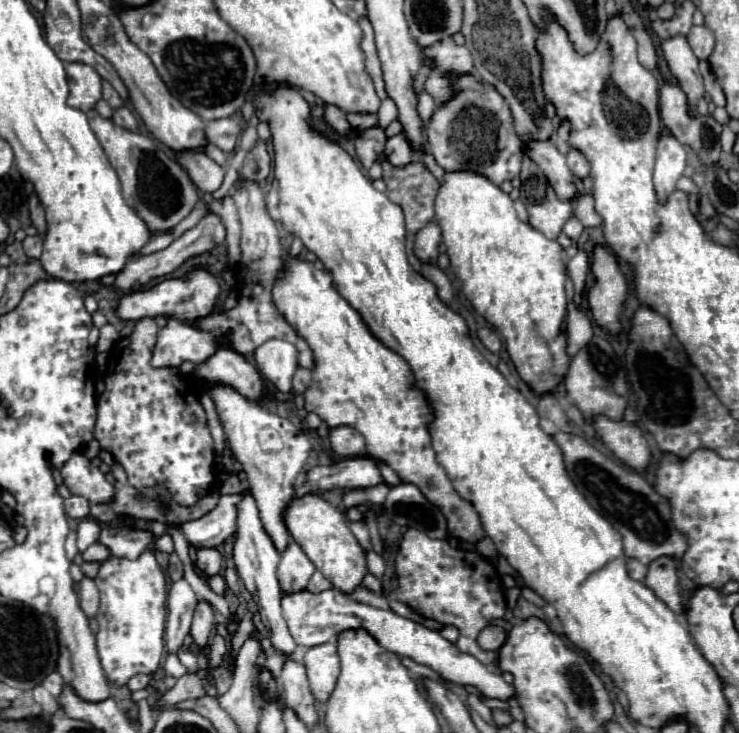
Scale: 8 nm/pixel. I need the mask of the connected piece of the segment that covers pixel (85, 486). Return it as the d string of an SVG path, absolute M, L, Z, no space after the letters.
M74 452L60 472L68 490L88 498L90 504L110 502L114 496L114 486L104 478L100 468L84 456L84 452Z

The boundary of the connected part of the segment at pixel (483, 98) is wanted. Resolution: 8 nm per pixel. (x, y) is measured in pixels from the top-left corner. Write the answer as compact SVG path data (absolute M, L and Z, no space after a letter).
M460 76L454 84L458 88L456 98L442 104L432 116L430 124L426 126L428 150L434 154L436 162L444 170L474 170L478 174L486 174L486 178L490 178L498 186L504 180L512 180L514 176L520 174L522 150L520 150L520 138L514 130L514 120L510 108L506 106L506 100L492 86L482 84L476 76Z

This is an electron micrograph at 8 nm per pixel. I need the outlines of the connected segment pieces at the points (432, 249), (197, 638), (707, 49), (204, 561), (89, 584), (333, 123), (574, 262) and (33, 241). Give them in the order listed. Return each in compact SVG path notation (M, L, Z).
M428 222L414 240L414 254L422 260L422 262L430 262L434 264L438 260L438 246L442 240L442 230L436 222Z
M200 600L198 602L198 608L194 612L194 620L192 620L192 626L190 626L190 636L194 640L194 644L198 646L198 650L206 648L208 646L208 636L214 628L214 614L212 614L212 608L206 600Z
M692 26L692 30L686 34L694 54L700 58L700 60L706 60L712 50L714 50L714 34L710 28L706 26Z
M202 548L202 550L198 550L198 568L206 576L220 574L220 570L222 570L222 556L220 556L220 552L214 550L214 548Z
M82 578L80 588L78 588L78 598L80 598L80 608L88 618L96 618L100 598L98 598L98 588L92 578Z
M324 104L324 122L334 128L340 136L350 136L350 122L346 120L346 112L338 106L332 106L332 104Z
M578 252L570 262L568 262L568 272L574 282L574 302L580 304L584 298L584 286L586 286L586 276L590 272L590 256L586 252Z
M26 236L24 242L22 242L28 258L40 258L40 254L42 254L42 244L44 244L42 236Z

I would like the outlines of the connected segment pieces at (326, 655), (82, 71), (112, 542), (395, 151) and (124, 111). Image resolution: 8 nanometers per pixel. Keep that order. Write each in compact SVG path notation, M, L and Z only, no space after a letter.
M332 642L308 648L304 656L304 666L310 680L310 690L318 702L326 702L336 686L340 674L340 660L336 646Z
M66 62L64 68L70 86L68 104L82 112L92 110L94 104L102 98L102 78L92 66L86 66L82 62Z
M124 524L118 526L102 526L98 542L104 544L114 556L134 560L142 554L154 540L150 530L128 528Z
M402 132L392 136L392 138L388 138L384 152L386 152L388 160L394 166L406 166L406 164L410 164L412 156L414 156L414 148L412 148L412 144L408 142L408 138Z
M120 106L120 108L114 110L112 122L118 124L118 126L122 126L122 128L126 128L126 130L130 130L130 132L138 132L138 120L132 114L132 110L126 108L126 106Z

